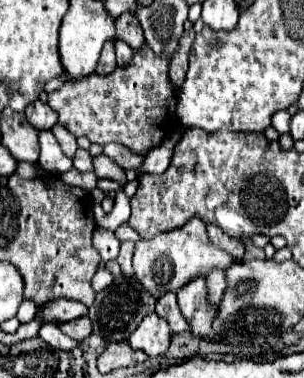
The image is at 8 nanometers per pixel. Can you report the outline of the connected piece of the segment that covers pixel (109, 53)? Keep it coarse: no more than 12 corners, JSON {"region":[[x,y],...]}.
{"region":[[105,47],[95,73],[109,75],[115,71],[115,51]]}

